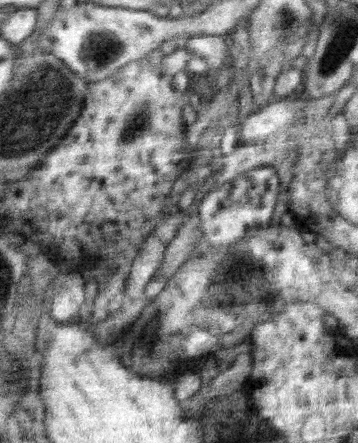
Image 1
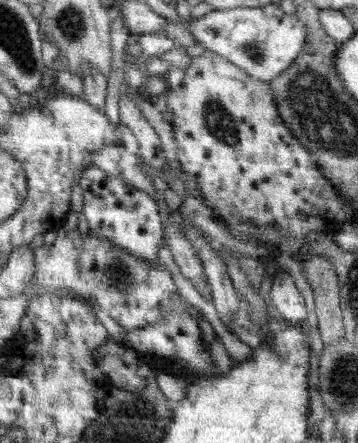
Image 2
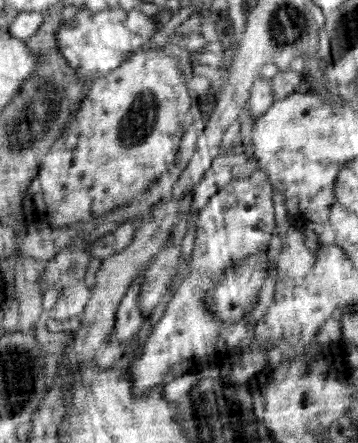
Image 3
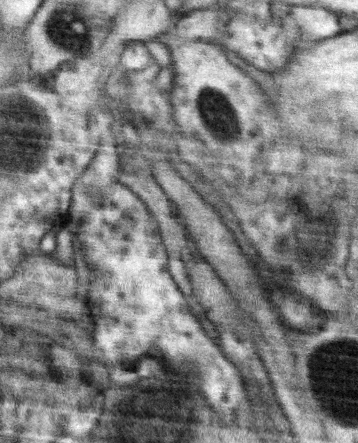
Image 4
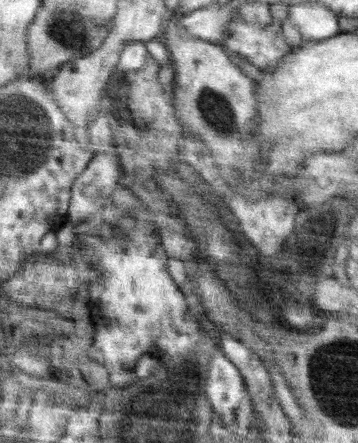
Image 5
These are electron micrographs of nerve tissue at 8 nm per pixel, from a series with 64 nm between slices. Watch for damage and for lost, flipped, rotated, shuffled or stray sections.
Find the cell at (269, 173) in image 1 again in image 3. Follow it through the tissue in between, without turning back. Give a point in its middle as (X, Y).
(237, 222)

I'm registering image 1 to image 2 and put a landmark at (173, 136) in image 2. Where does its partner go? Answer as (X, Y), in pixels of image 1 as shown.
(184, 136)

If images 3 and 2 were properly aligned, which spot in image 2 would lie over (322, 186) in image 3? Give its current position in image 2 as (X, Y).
(35, 186)

